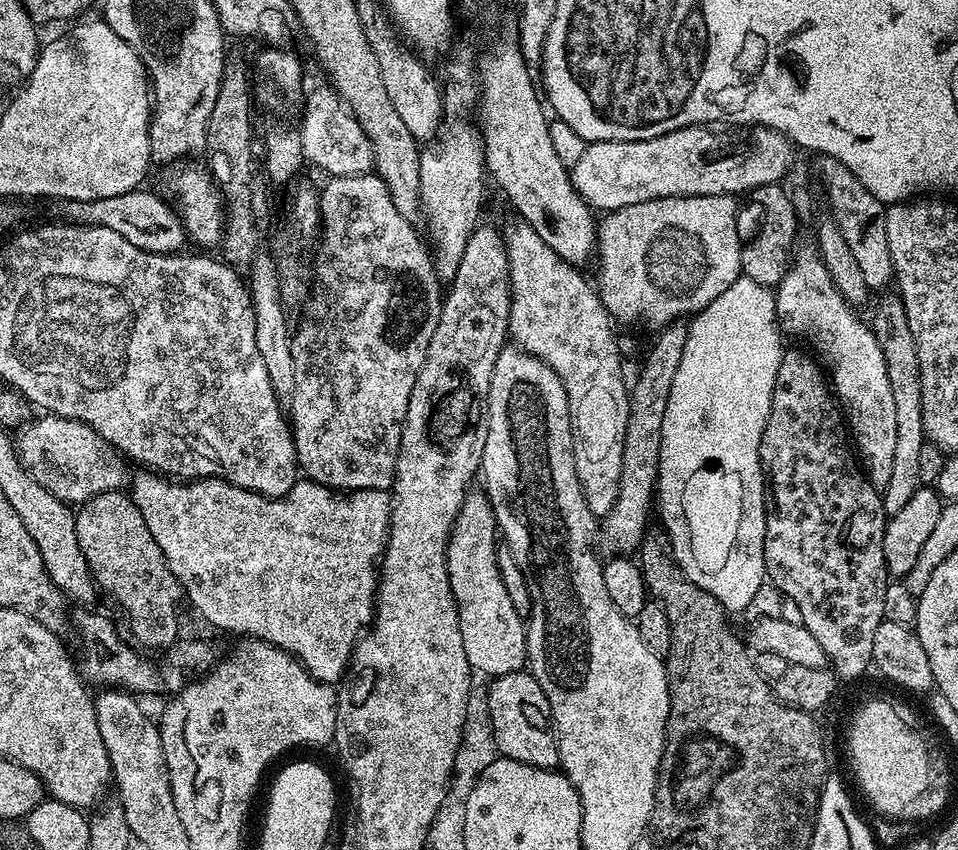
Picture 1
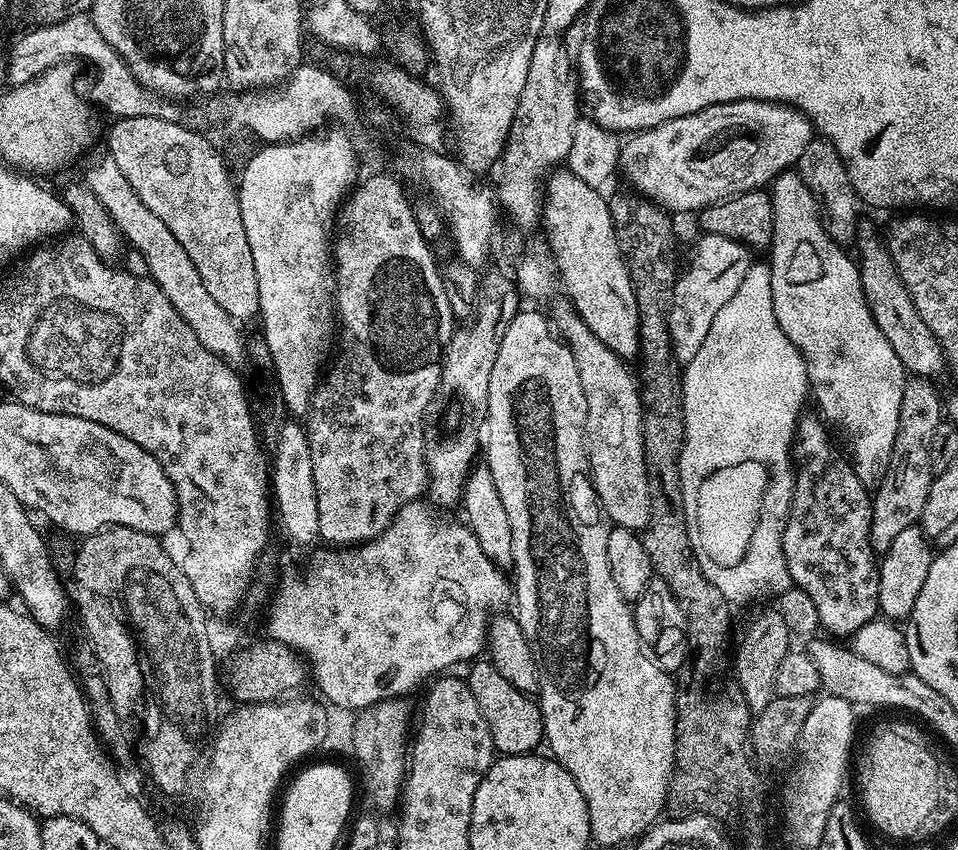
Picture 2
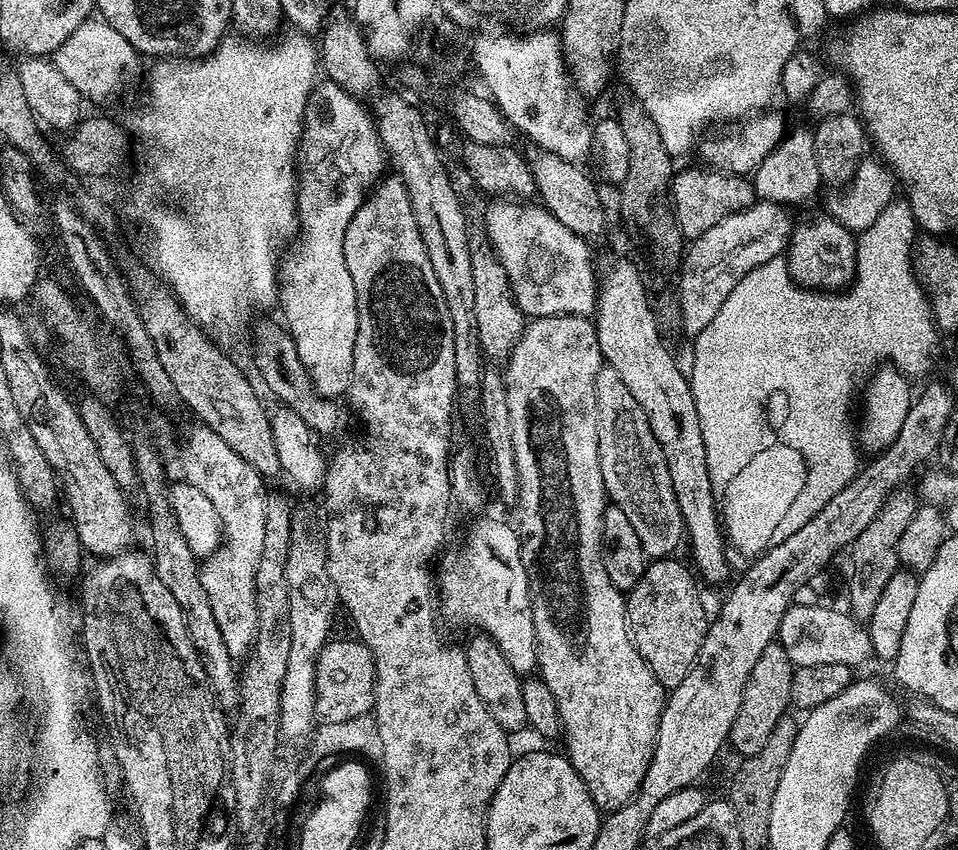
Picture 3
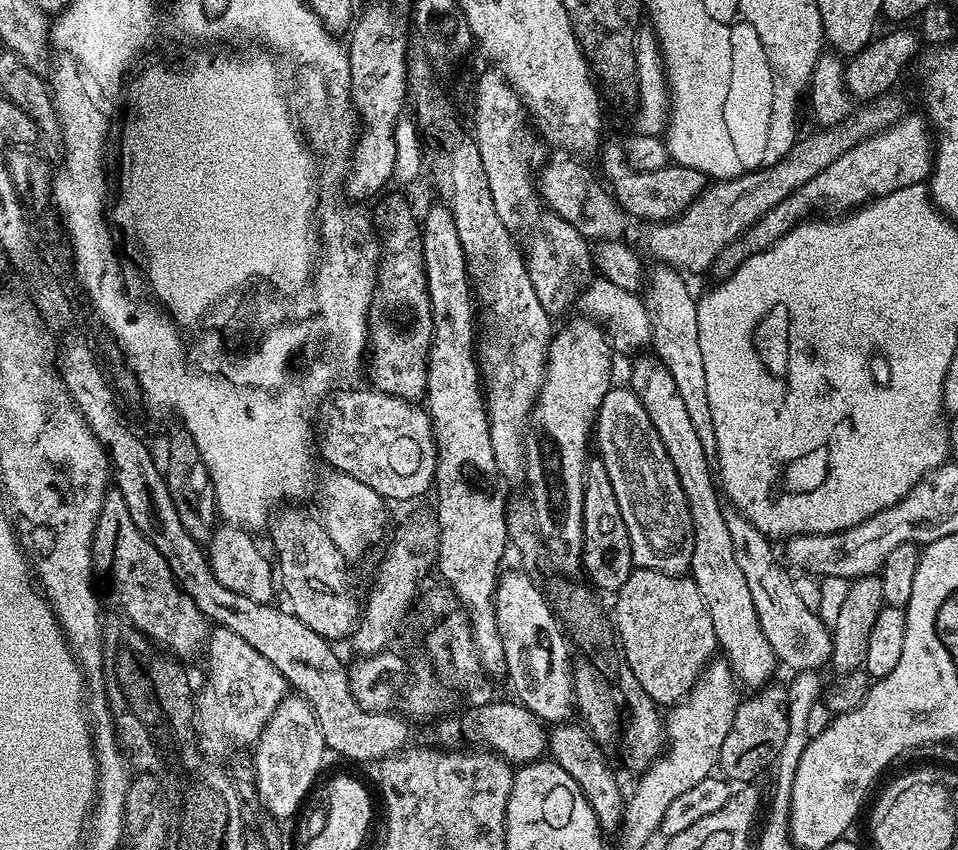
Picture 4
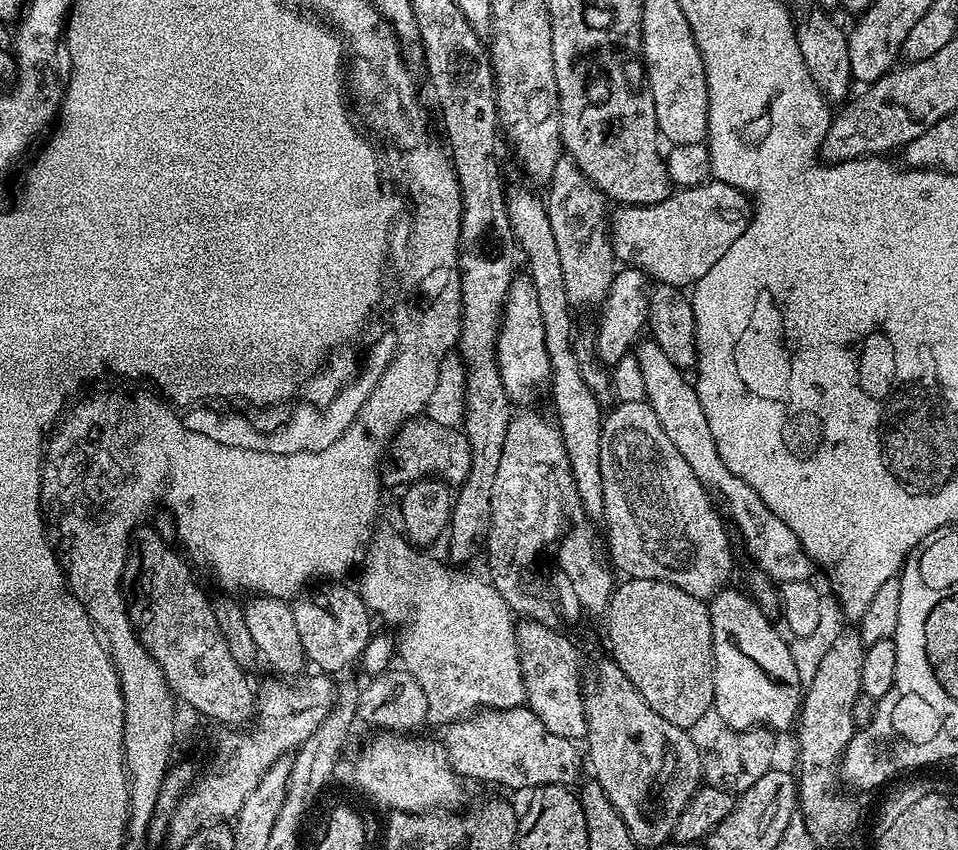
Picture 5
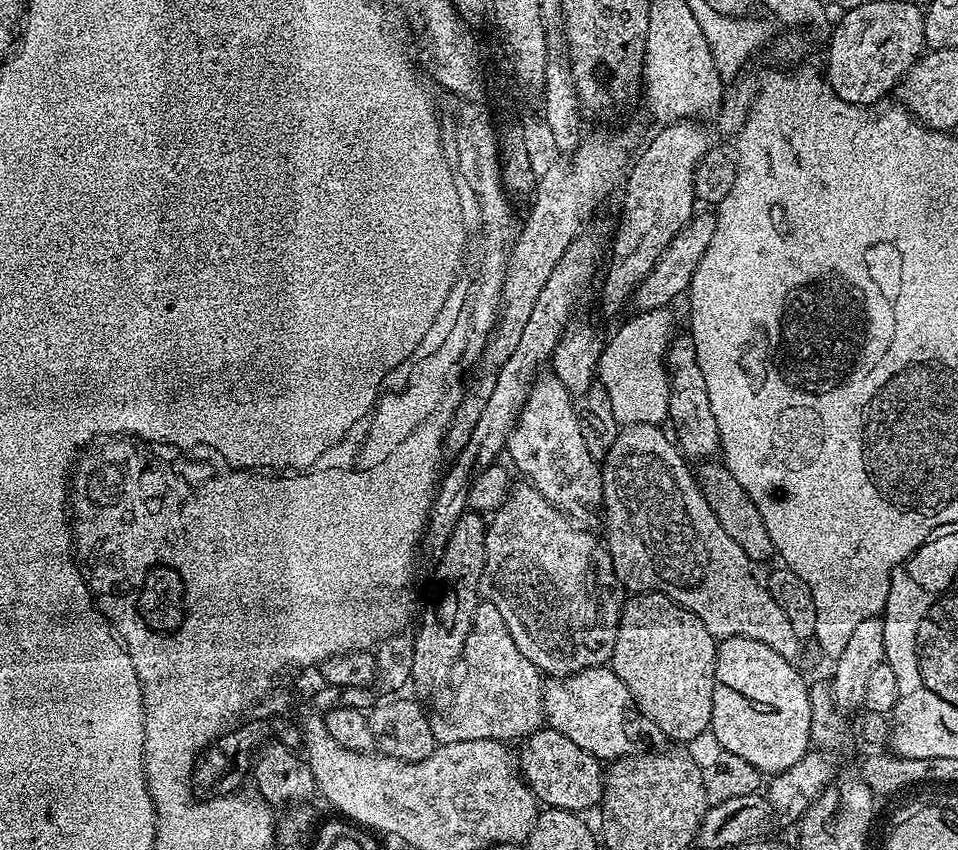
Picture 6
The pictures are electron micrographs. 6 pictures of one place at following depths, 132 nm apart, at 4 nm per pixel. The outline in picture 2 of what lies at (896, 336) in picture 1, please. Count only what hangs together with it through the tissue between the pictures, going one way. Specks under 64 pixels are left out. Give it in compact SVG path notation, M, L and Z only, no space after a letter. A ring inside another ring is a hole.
M912 376L911 379L905 383L902 390L902 414L898 414L898 438L894 438L894 450L890 454L890 466L886 470L886 474L882 478L882 482L877 484L874 489L874 495L872 496L872 521L870 522L870 542L872 543L872 549L878 554L882 554L890 546L890 542L894 542L894 538L898 538L898 534L902 534L902 530L907 528L917 527L922 510L926 506L926 498L930 494L930 486L934 479L934 473L930 466L930 442L934 442L934 434L938 430L938 426L942 422L942 392L935 388L931 379L922 376Z

